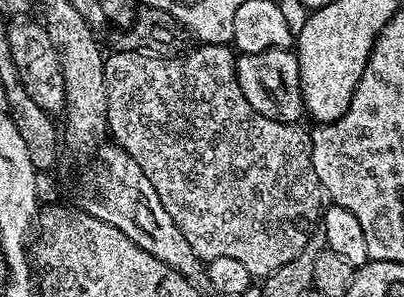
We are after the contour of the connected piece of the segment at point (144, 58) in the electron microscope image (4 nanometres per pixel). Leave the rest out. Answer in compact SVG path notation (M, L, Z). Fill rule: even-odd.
M199 44L185 57L153 57L150 53L111 52L105 58L106 70L104 79L107 87L107 123L109 134L121 149L136 161L140 171L148 175L148 183L156 187L156 195L160 195L160 203L172 215L172 220L180 231L184 231L184 239L192 246L192 251L204 263L220 259L236 259L242 266L248 267L251 278L265 279L279 271L285 264L297 258L312 238L320 225L324 212L324 190L318 182L316 167L312 163L312 143L310 133L302 130L301 124L285 125L279 121L260 115L244 97L244 91L238 82L238 62L236 53L230 45Z

